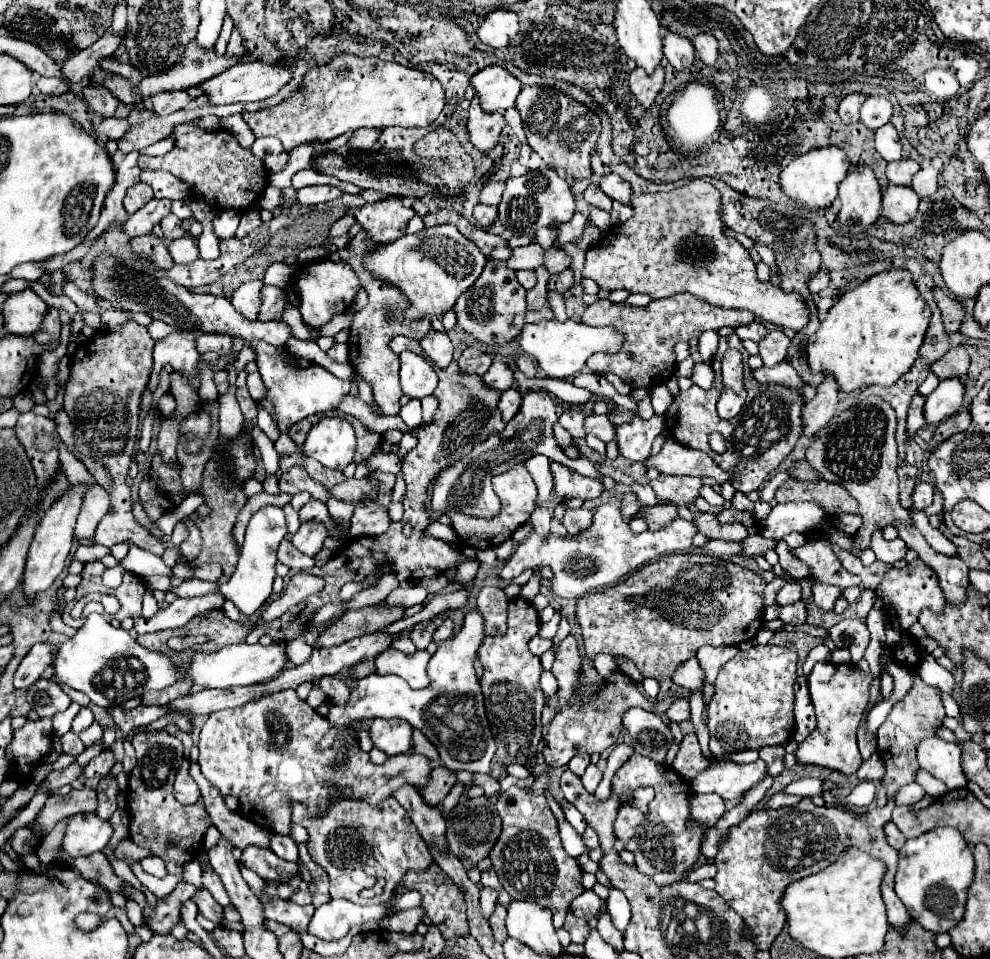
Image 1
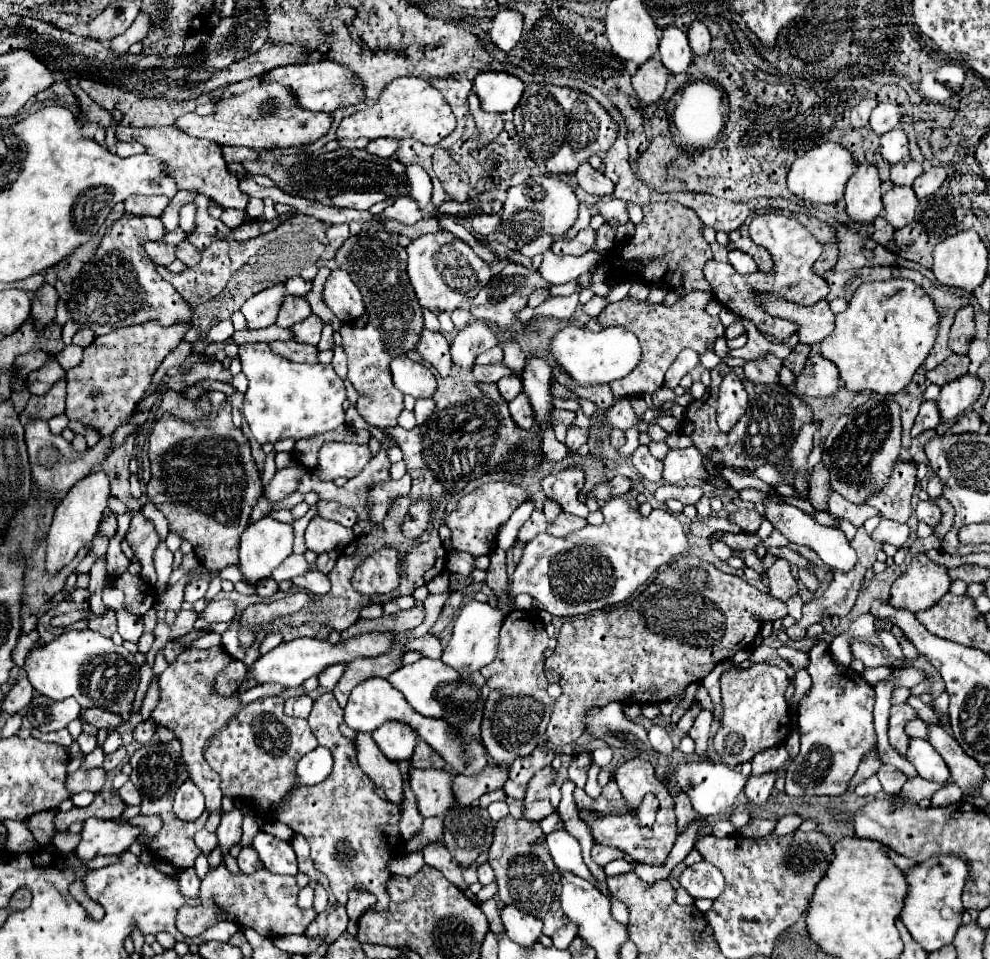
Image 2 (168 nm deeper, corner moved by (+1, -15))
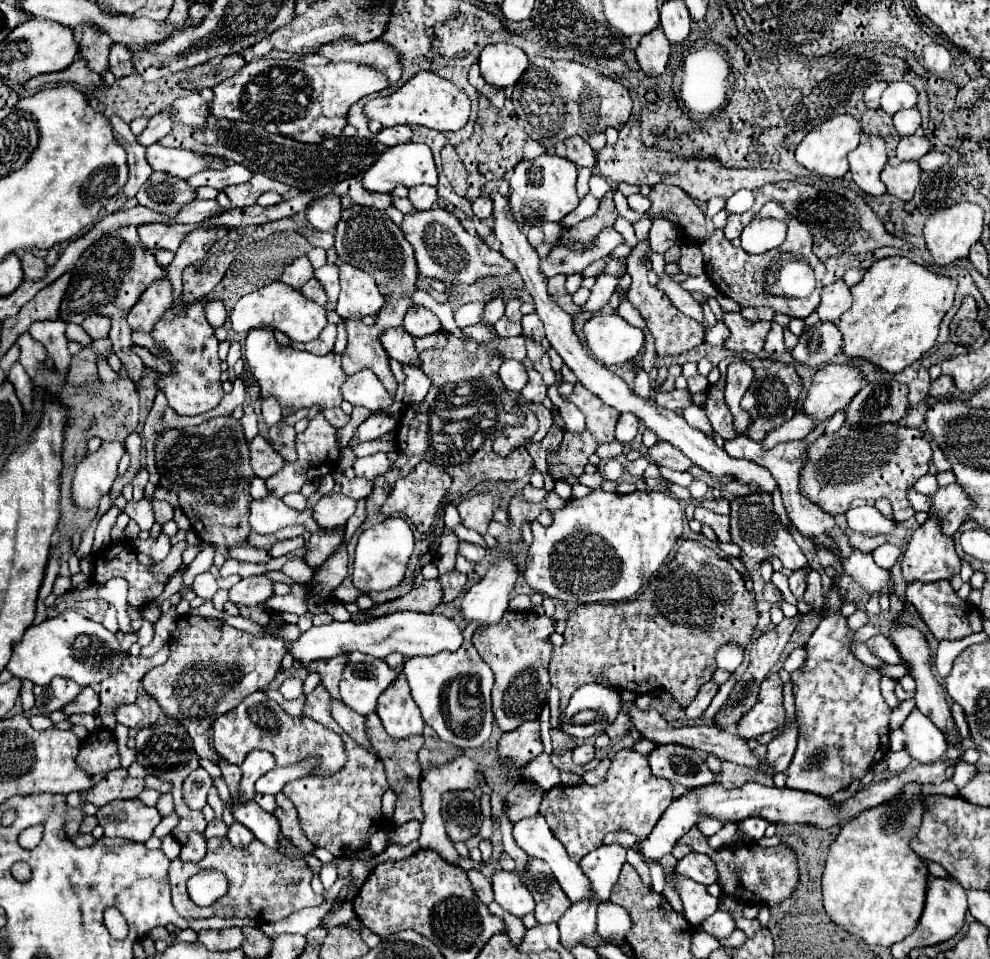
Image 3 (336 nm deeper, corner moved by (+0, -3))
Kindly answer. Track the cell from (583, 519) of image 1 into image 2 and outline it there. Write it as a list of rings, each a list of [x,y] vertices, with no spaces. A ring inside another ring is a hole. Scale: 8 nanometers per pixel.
[[[561,511],[559,517],[557,517],[553,523],[547,525],[547,533],[549,533],[549,535],[555,535],[555,537],[561,537],[561,535],[569,535],[571,531],[575,531],[575,529],[579,529],[579,527],[583,527],[583,525],[587,525],[585,519]]]

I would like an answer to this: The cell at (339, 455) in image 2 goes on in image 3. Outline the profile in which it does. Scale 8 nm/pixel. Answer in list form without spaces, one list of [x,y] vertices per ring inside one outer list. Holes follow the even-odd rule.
[[[374,411],[370,413],[370,417],[358,427],[356,431],[356,439],[352,441],[352,447],[362,443],[362,441],[372,441],[372,439],[378,439],[382,437],[384,433],[390,433],[398,427],[398,421],[388,415],[386,411]]]

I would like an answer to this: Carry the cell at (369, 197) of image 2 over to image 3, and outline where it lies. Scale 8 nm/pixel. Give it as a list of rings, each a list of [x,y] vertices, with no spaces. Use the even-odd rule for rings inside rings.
[[[402,143],[396,147],[386,149],[380,159],[362,175],[364,187],[368,191],[380,191],[380,193],[390,193],[392,189],[396,189],[398,185],[406,185],[406,187],[414,187],[414,185],[438,185],[438,173],[436,173],[436,165],[432,159],[432,151],[428,145],[422,143]]]

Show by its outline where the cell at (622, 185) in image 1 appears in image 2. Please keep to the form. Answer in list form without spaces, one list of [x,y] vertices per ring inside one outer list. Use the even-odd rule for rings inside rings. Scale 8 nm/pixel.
[[[581,163],[581,167],[577,169],[575,173],[577,177],[577,183],[591,195],[597,195],[597,197],[607,197],[607,195],[613,195],[615,187],[613,187],[613,181],[607,179],[605,175],[597,173],[589,163]]]

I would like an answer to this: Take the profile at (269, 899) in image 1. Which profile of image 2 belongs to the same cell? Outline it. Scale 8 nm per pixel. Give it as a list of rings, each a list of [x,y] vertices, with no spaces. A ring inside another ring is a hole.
[[[221,863],[215,871],[209,871],[207,877],[201,881],[201,907],[181,907],[177,915],[177,929],[187,935],[195,937],[201,935],[207,927],[211,927],[219,919],[235,921],[239,925],[255,929],[259,935],[265,935],[269,939],[297,933],[303,935],[309,923],[315,919],[313,909],[299,909],[297,907],[297,883],[295,877],[289,875],[275,875],[265,869],[257,871],[255,875],[233,875],[229,869]]]

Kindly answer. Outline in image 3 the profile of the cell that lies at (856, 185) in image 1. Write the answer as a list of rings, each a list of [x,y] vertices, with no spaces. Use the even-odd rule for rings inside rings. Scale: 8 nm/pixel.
[[[866,135],[860,145],[848,153],[852,181],[868,195],[884,195],[886,187],[880,181],[880,171],[886,165],[886,145],[882,137]]]

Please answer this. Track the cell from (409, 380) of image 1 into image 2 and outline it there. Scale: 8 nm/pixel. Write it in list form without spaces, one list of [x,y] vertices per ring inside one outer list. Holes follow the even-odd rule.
[[[405,355],[391,361],[393,383],[403,395],[411,395],[415,399],[429,399],[435,393],[437,381],[429,367],[409,361]]]

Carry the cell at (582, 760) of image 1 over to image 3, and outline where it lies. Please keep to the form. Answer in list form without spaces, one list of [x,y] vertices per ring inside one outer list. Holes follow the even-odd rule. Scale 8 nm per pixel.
[[[578,745],[578,747],[574,747],[572,757],[574,757],[576,765],[586,765],[588,761],[594,759],[594,747],[592,745]]]

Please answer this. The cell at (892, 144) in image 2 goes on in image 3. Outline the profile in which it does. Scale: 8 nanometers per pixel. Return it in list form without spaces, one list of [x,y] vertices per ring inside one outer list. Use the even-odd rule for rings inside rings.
[[[914,107],[914,109],[904,109],[904,111],[898,111],[894,115],[894,127],[896,131],[906,137],[906,135],[912,135],[916,133],[916,129],[920,127],[922,123],[922,117],[920,117],[920,111]]]

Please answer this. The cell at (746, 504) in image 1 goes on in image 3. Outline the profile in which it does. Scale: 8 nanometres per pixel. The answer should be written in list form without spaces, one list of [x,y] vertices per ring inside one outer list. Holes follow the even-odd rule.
[[[750,493],[746,497],[736,497],[730,501],[730,535],[732,543],[736,543],[742,553],[740,561],[744,563],[748,575],[756,571],[764,561],[778,557],[786,569],[802,569],[806,565],[806,557],[802,549],[796,545],[792,535],[784,529],[780,517],[772,507],[772,497],[764,493]]]

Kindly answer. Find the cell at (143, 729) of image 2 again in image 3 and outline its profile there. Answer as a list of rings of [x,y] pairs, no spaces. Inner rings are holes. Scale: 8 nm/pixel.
[[[120,705],[116,711],[116,721],[126,725],[126,727],[136,727],[140,721],[142,721],[142,711],[136,707],[136,705]]]

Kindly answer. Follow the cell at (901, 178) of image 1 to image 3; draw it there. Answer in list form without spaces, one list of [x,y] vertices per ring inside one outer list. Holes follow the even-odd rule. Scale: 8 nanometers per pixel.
[[[908,135],[902,137],[896,149],[896,157],[900,161],[912,161],[912,159],[920,159],[922,155],[926,155],[930,151],[930,141],[926,137],[920,135]]]

